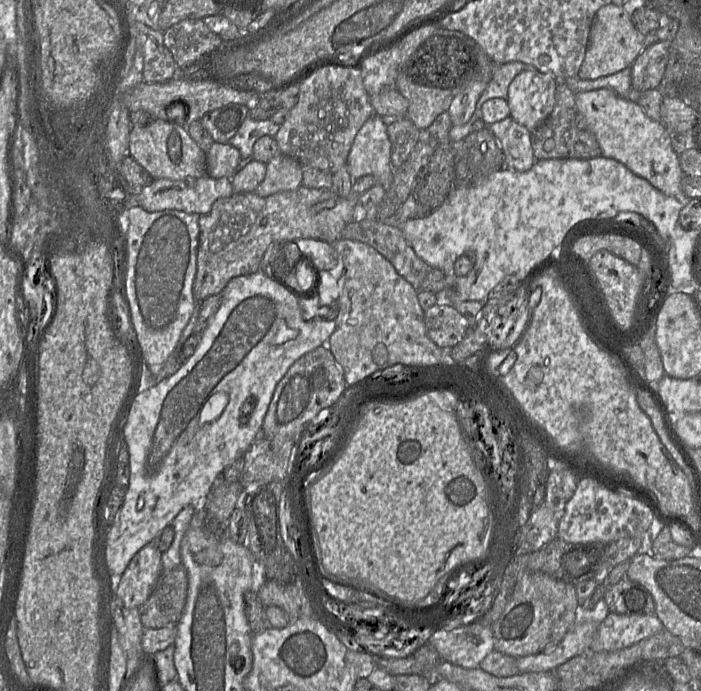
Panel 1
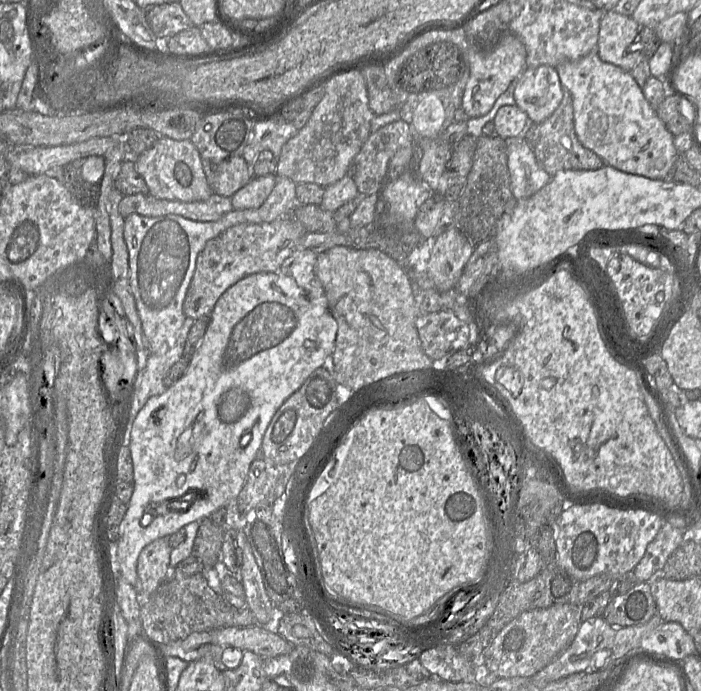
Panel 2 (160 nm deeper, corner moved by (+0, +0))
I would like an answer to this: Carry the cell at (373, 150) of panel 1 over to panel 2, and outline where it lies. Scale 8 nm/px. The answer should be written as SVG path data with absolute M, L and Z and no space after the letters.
M400 119L370 133L347 172L360 195L371 195L380 190L392 157L404 142L411 139L410 132L411 126Z

